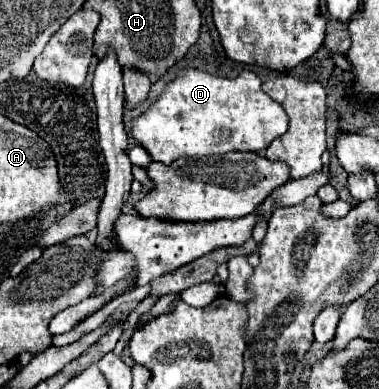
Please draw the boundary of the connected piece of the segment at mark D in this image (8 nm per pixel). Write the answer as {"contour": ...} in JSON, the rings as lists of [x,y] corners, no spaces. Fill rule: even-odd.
{"contour":[[[186,67],[176,73],[174,81],[166,83],[142,115],[132,119],[130,133],[148,151],[152,161],[170,165],[178,157],[262,151],[286,129],[286,111],[262,91],[262,81],[252,71],[242,71],[236,79],[228,79]]]}

